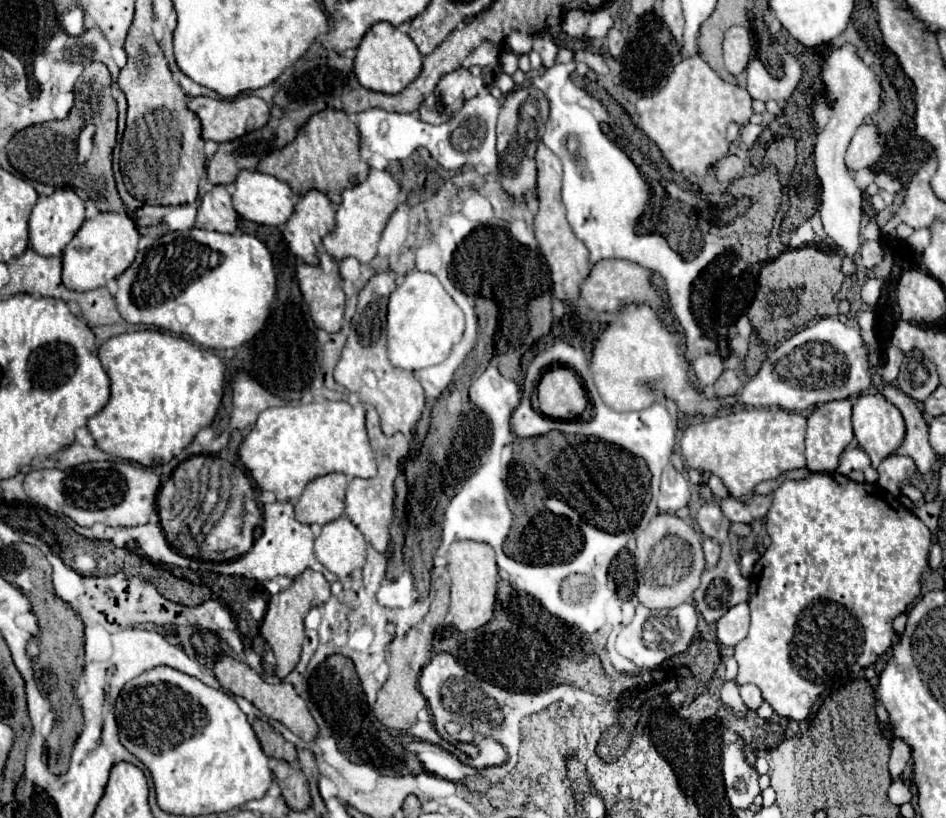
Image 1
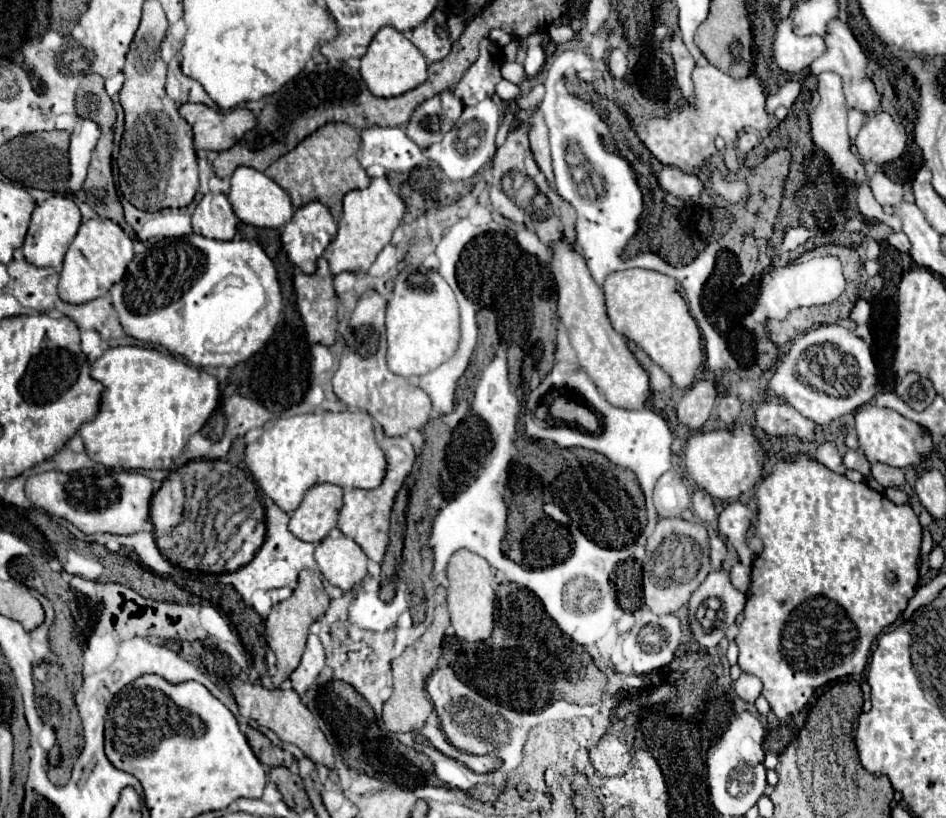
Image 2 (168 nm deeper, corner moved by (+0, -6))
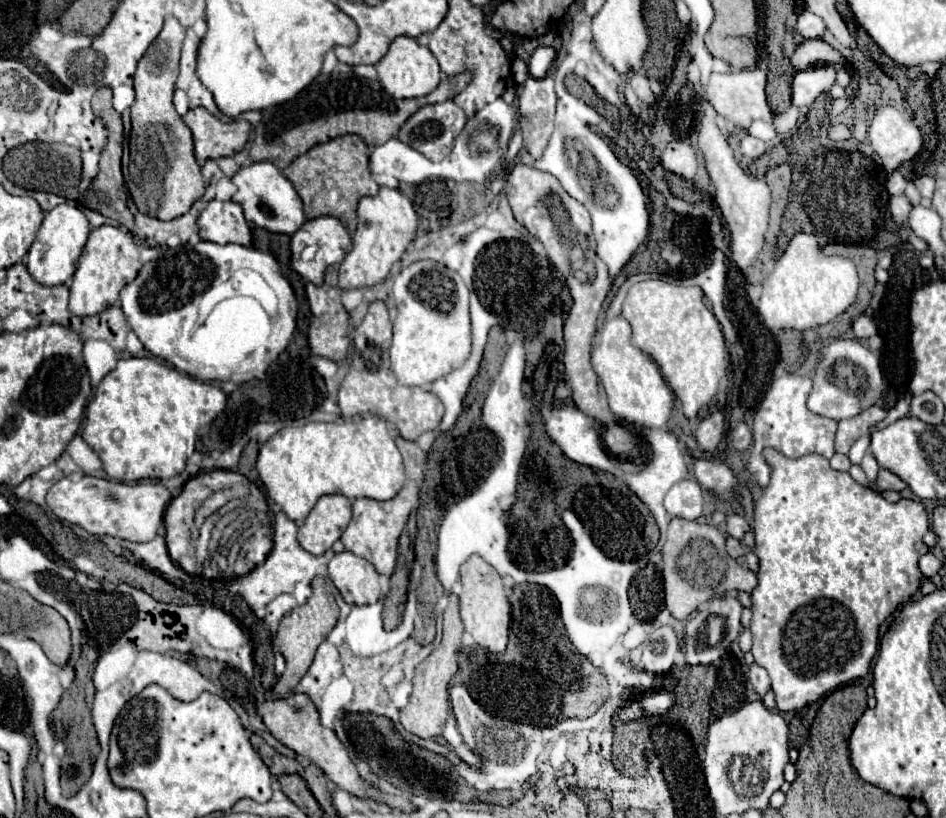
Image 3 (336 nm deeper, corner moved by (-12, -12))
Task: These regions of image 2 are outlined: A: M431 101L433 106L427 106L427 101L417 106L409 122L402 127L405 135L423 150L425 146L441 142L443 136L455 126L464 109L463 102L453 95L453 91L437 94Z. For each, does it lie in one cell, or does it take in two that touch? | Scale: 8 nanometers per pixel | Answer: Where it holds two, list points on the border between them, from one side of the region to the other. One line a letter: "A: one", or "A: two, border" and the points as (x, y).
A: one

